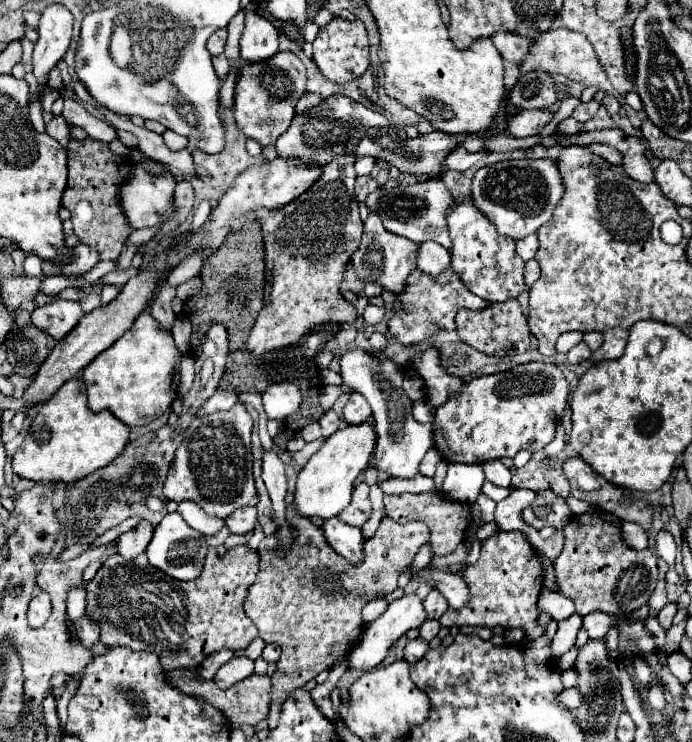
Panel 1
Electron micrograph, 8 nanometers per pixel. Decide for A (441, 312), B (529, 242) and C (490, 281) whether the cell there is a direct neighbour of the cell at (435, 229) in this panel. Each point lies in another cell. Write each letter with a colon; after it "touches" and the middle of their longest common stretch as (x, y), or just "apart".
A: apart
B: apart
C: touches (447, 226)

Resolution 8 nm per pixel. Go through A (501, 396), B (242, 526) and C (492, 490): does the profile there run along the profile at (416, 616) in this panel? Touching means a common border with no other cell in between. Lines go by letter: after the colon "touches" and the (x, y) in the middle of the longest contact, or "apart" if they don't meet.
A: apart
B: apart
C: apart

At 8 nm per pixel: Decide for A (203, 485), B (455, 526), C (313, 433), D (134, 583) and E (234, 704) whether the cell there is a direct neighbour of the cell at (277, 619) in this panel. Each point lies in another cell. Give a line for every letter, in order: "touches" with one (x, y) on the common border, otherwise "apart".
A: apart
B: touches (412, 521)
C: apart
D: touches (246, 593)
E: touches (270, 696)

